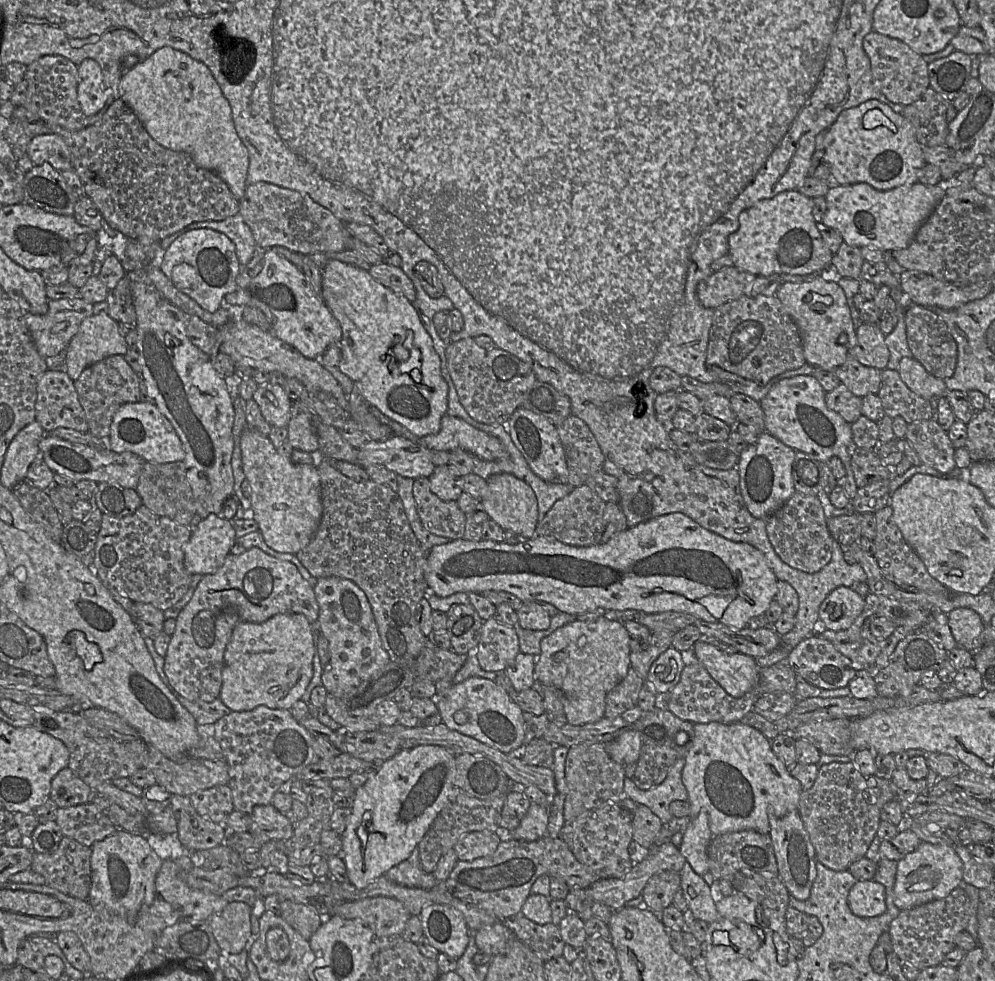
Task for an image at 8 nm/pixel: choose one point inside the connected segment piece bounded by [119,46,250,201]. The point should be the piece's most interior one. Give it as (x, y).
(181, 105)

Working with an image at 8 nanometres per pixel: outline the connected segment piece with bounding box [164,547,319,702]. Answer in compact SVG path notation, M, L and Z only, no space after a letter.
M258 547L240 555L229 553L216 572L203 575L192 598L176 618L176 628L164 656L164 672L171 686L190 701L215 700L220 694L224 653L234 627L243 621L262 623L281 613L302 613L310 624L318 620L319 605L314 587L302 577L297 567L291 562L268 555Z

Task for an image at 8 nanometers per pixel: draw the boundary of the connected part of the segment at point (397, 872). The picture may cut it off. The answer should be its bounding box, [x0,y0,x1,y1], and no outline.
[386,845,438,889]

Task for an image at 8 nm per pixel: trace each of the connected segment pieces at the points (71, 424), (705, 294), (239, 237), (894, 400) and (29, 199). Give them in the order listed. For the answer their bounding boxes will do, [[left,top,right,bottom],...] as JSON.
[[35,368,89,433],[697,266,755,309],[161,213,266,267],[878,369,933,424],[23,162,80,216]]

